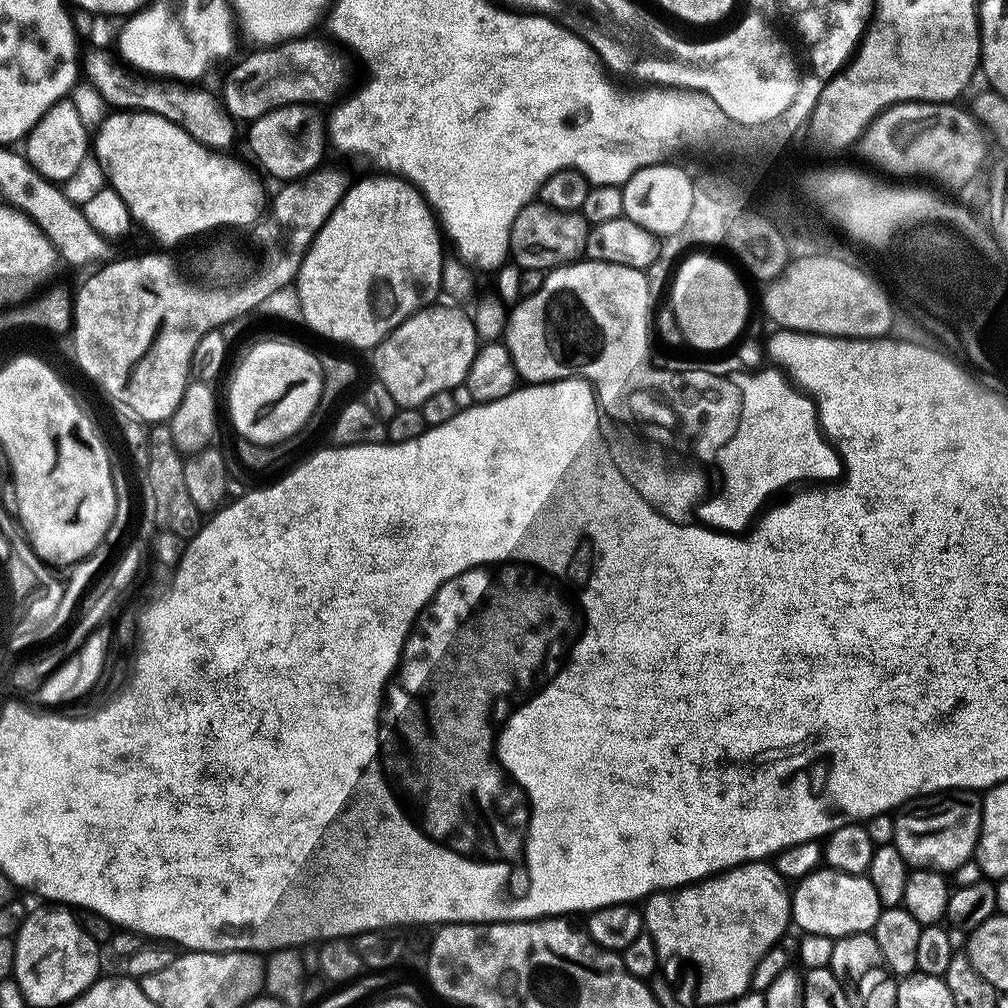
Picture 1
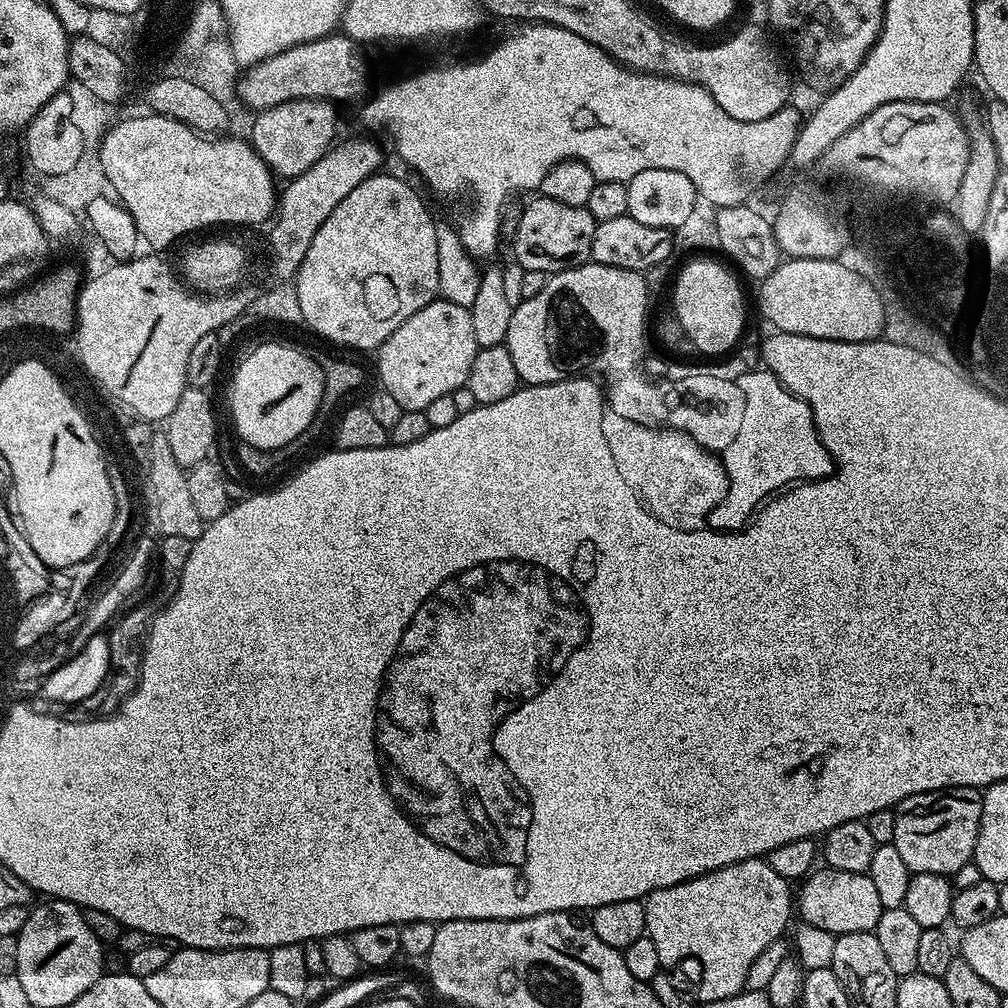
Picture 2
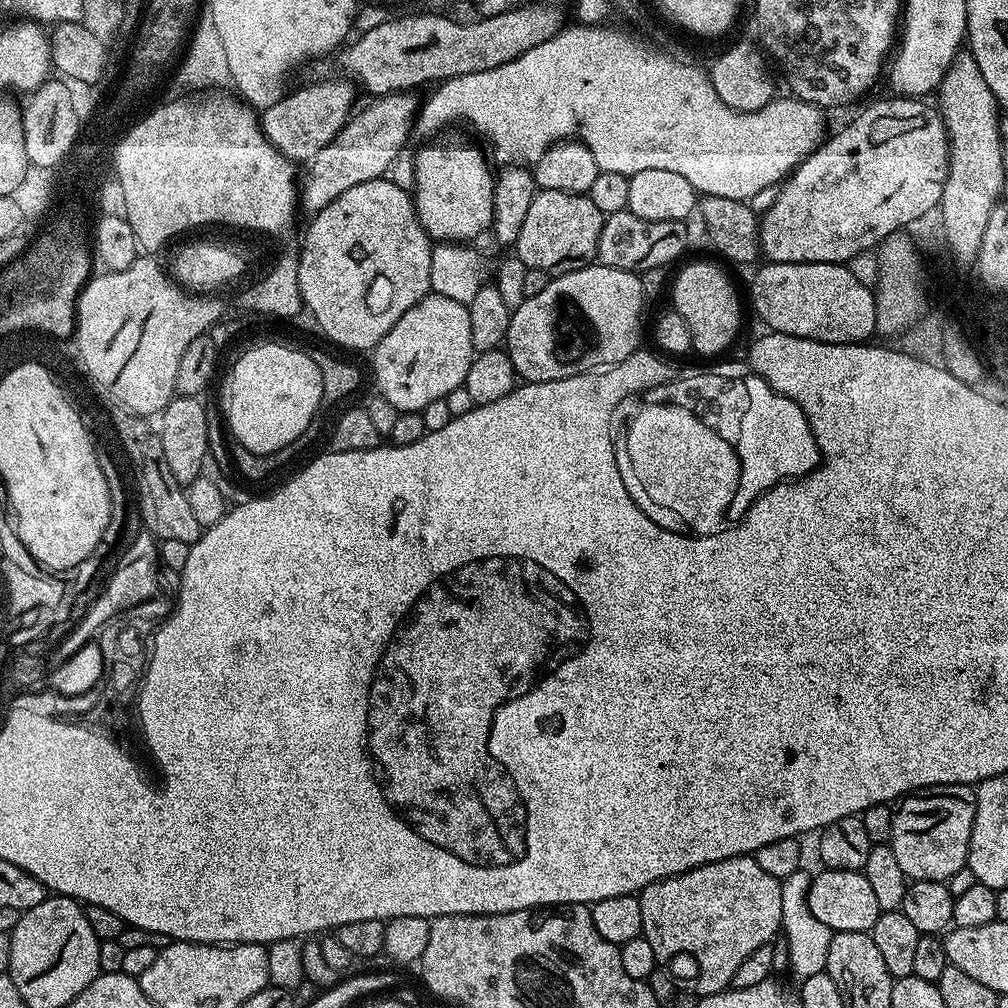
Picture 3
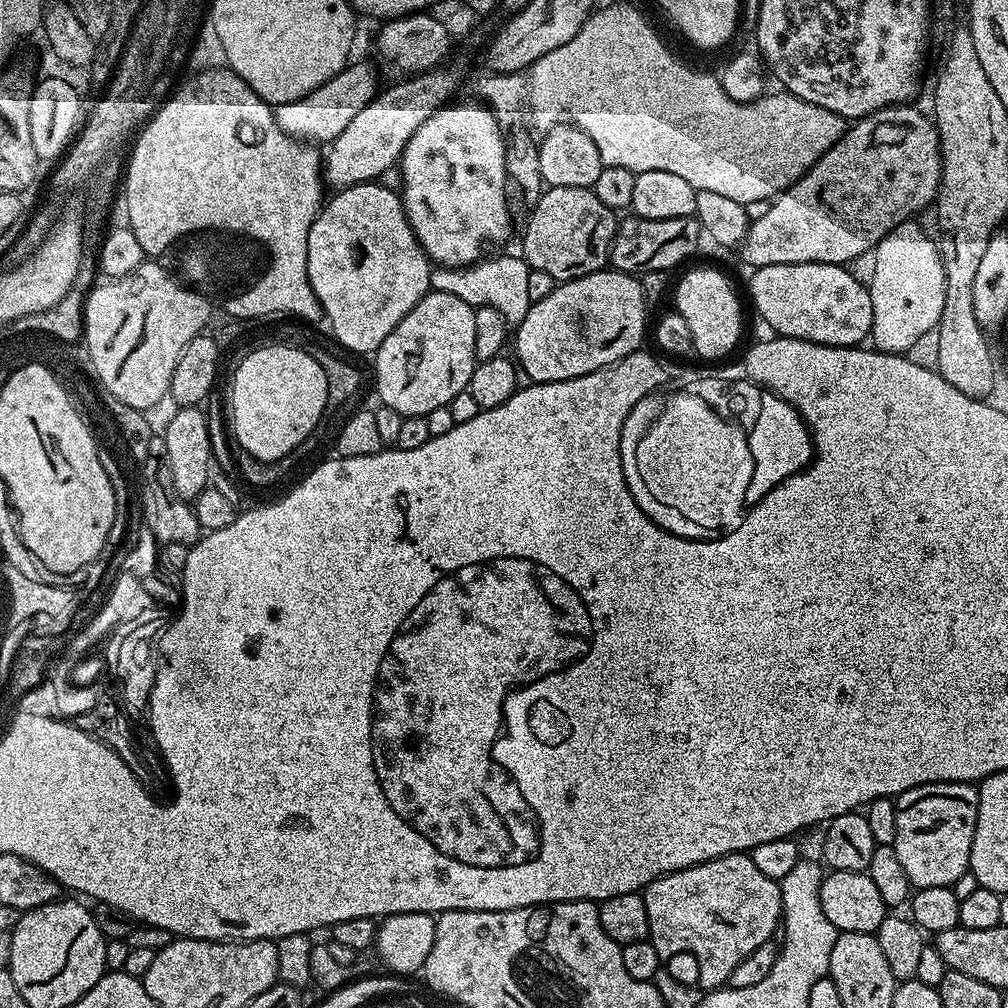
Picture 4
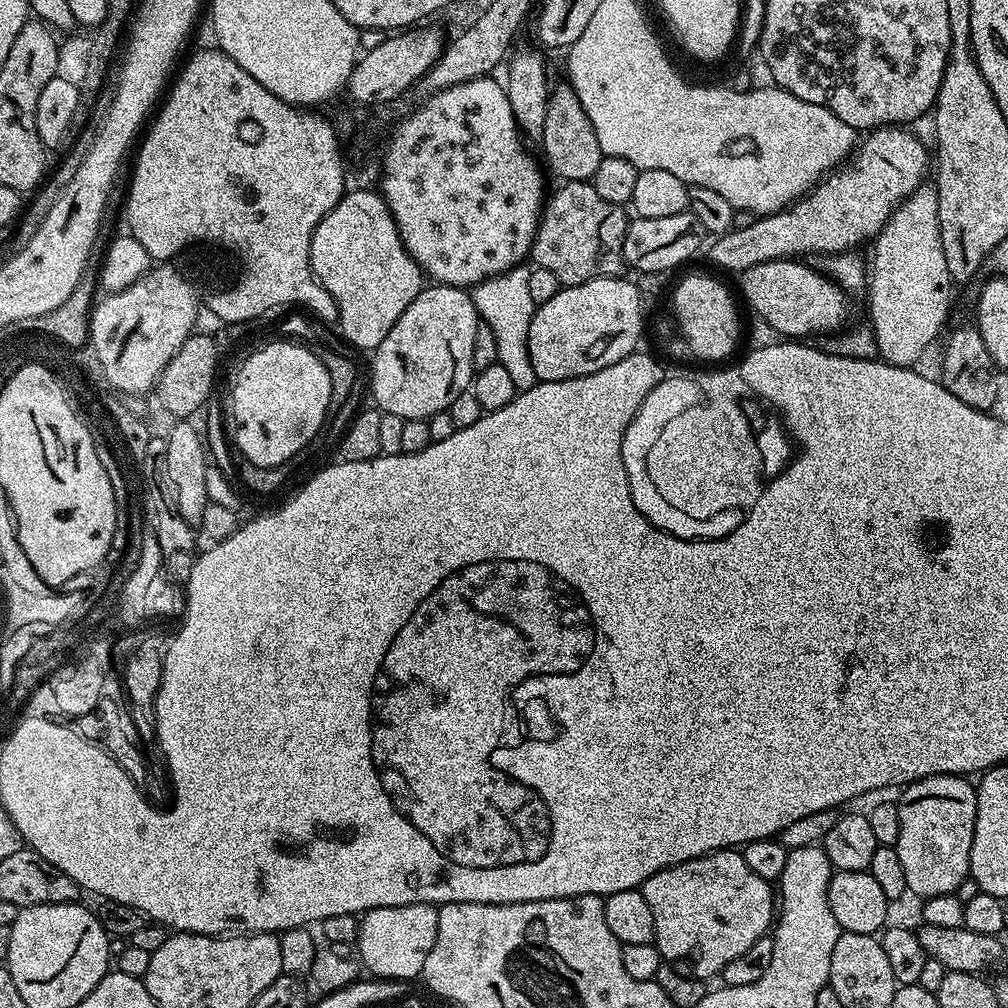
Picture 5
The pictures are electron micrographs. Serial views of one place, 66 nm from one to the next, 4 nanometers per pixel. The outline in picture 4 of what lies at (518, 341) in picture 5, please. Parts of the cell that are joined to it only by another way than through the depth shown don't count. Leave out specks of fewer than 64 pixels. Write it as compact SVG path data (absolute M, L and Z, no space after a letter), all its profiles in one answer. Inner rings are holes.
M519 255L488 259L481 258L466 268L437 267L432 273L432 288L454 294L467 304L498 310L498 314L508 319L509 325L517 326L526 318L532 304L526 283L530 271L528 264Z

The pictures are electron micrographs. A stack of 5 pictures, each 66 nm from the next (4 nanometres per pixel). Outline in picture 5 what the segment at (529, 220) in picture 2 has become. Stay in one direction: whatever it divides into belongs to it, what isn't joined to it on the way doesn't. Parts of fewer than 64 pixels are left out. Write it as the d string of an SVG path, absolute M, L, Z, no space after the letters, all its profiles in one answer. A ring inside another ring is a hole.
M565 180L559 186L553 196L551 193L547 197L544 211L540 213L531 263L550 270L561 286L581 284L595 276L620 276L626 268L622 242L630 219L625 205L606 202L586 180Z

